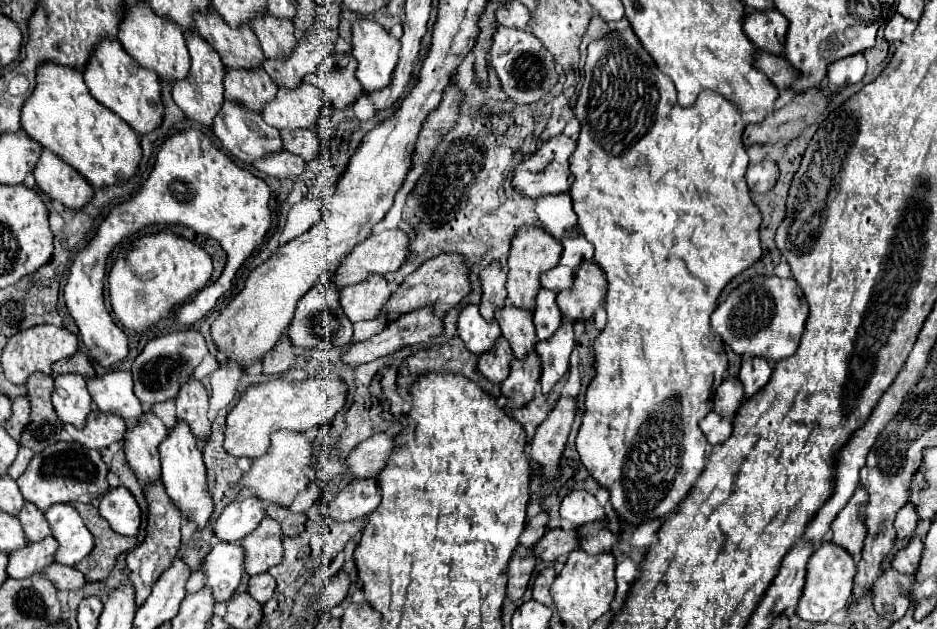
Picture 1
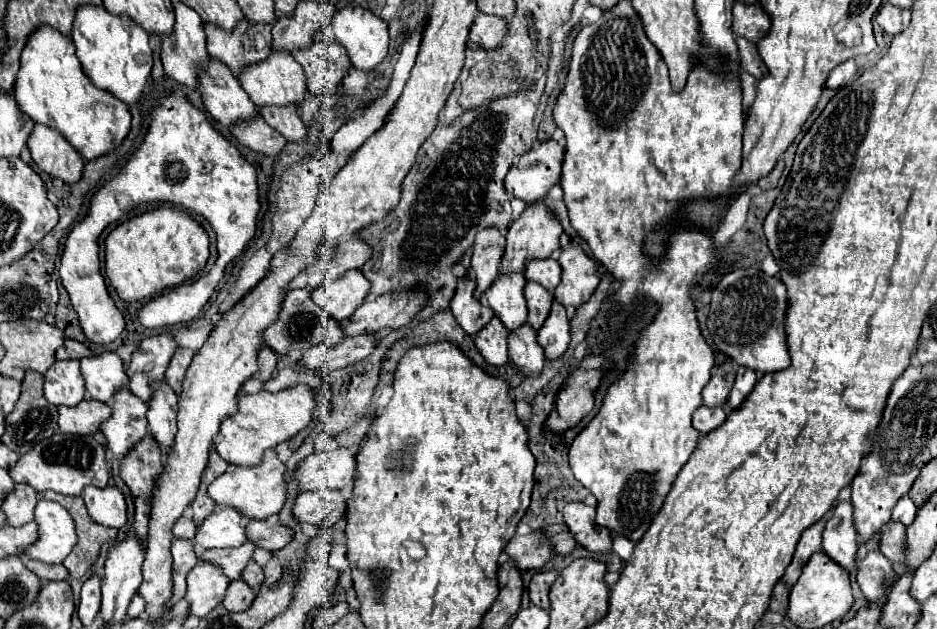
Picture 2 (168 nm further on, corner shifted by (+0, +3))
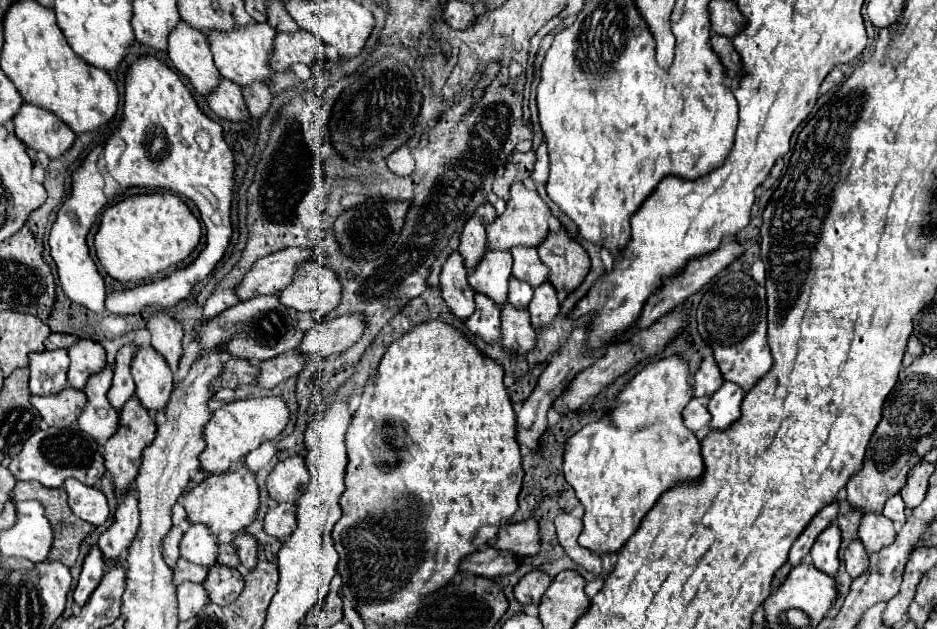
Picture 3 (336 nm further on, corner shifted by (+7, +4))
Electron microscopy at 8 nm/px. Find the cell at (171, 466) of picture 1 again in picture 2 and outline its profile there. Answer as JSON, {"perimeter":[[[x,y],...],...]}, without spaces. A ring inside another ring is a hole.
{"perimeter":[[[153,385],[153,399],[149,401],[149,435],[165,447],[173,449],[173,439],[177,433],[177,395],[169,385]]]}

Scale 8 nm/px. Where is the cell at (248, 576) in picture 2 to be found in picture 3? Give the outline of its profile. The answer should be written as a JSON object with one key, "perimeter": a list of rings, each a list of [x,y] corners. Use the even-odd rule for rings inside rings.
{"perimeter":[[[224,542],[218,544],[218,560],[220,560],[222,564],[230,566],[230,568],[232,568],[232,566],[234,566],[234,568],[240,566],[240,562],[238,562],[238,554],[234,552],[232,544],[224,544]]]}

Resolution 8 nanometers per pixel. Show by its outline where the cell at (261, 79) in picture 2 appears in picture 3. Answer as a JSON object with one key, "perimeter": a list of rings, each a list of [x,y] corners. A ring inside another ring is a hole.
{"perimeter":[[[266,22],[246,24],[246,26],[230,30],[230,32],[222,32],[222,30],[208,30],[206,32],[206,40],[212,50],[216,68],[220,70],[220,74],[224,78],[236,82],[238,86],[248,86],[256,80],[266,82],[270,78],[268,58],[270,58],[270,50],[274,44],[274,36],[276,36],[276,30],[270,28]]]}

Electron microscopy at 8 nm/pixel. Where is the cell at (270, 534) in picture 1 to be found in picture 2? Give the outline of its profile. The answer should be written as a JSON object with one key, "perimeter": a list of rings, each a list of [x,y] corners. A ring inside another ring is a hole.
{"perimeter":[[[245,541],[239,547],[227,547],[227,549],[209,549],[205,551],[203,559],[209,559],[225,569],[225,575],[229,579],[239,579],[247,563],[253,559],[253,551],[257,545],[253,541]]]}

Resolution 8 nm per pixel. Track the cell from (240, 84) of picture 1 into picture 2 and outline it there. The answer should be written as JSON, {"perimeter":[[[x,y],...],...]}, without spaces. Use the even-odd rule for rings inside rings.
{"perimeter":[[[241,21],[233,33],[225,33],[215,25],[205,25],[209,39],[209,55],[225,63],[235,77],[259,61],[265,61],[271,53],[271,27],[253,25]]]}

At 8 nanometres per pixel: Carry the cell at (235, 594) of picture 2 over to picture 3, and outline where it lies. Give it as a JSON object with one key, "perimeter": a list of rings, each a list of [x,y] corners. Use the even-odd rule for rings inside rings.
{"perimeter":[[[220,562],[212,564],[208,570],[210,572],[202,584],[208,592],[208,598],[218,606],[234,602],[238,592],[242,592],[242,574],[236,568],[224,566]]]}

